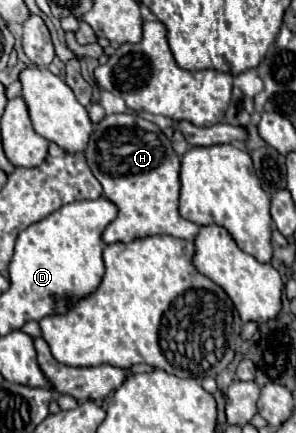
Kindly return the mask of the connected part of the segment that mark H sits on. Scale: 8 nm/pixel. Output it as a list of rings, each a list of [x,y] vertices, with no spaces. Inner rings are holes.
[[[108,114],[102,122],[94,126],[94,132],[90,136],[88,148],[86,148],[86,160],[90,164],[92,174],[104,188],[104,196],[112,200],[118,206],[118,216],[114,222],[110,222],[102,234],[102,240],[106,244],[112,242],[132,242],[136,238],[156,236],[156,234],[168,234],[180,240],[194,240],[200,226],[196,226],[190,220],[184,220],[178,214],[178,196],[180,196],[180,156],[172,150],[172,142],[162,134],[162,130],[150,122],[140,118],[138,114]]]

